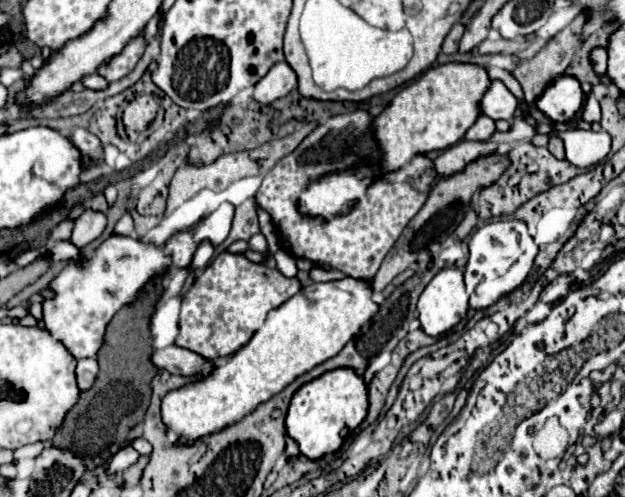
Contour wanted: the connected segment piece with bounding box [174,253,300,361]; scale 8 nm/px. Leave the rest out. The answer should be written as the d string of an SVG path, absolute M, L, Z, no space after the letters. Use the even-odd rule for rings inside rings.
M220 253L182 297L180 331L174 343L210 361L230 357L252 339L268 311L280 307L298 291L296 277L288 279L278 269L252 263L244 255Z

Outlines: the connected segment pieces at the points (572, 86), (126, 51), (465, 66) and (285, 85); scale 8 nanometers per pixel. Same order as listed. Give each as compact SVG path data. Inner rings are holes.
M562 75L538 97L536 107L552 121L566 123L582 109L582 87L574 77Z
M142 31L140 35L132 37L118 55L112 55L110 63L102 63L96 69L96 73L100 77L104 77L106 81L118 81L118 79L126 77L136 67L136 63L140 61L144 47L146 47L146 37L144 37L144 31Z
M444 63L430 67L426 73L422 73L414 83L406 85L394 99L392 103L374 119L374 131L376 139L382 149L382 161L380 169L400 169L400 165L408 163L414 153L430 153L430 151L440 151L446 149L454 143L458 143L464 133L476 123L480 117L480 99L490 87L490 77L488 71L480 65L474 63Z
M282 61L282 63L276 63L266 73L266 77L262 77L256 83L256 87L254 87L254 99L258 103L270 105L272 101L276 101L280 97L286 97L296 85L298 85L298 77L296 77L294 69L286 61Z

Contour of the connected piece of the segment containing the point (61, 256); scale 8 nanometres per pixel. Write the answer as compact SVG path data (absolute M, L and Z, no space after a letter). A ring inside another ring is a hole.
M60 241L60 243L52 245L52 247L48 249L48 253L50 253L50 257L52 257L54 261L70 261L70 259L78 261L78 259L82 259L80 249L78 249L76 245L72 245L70 241Z

